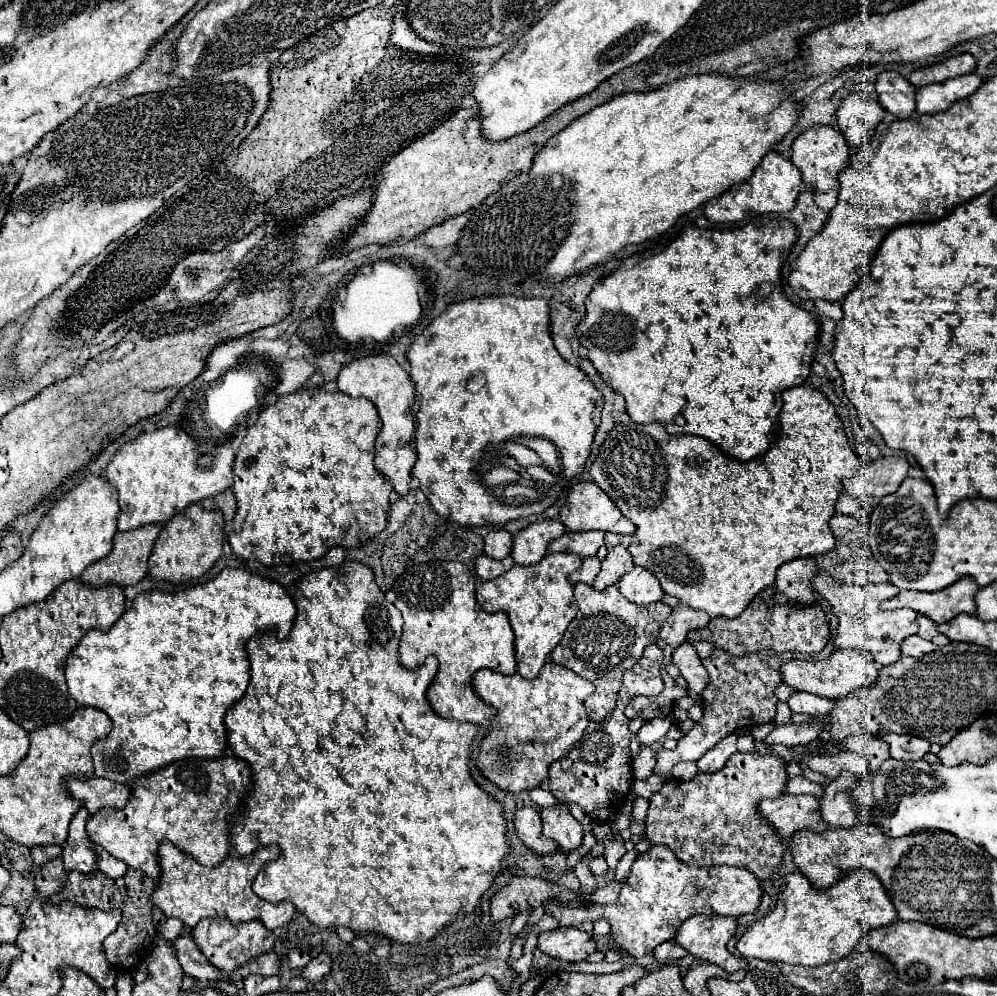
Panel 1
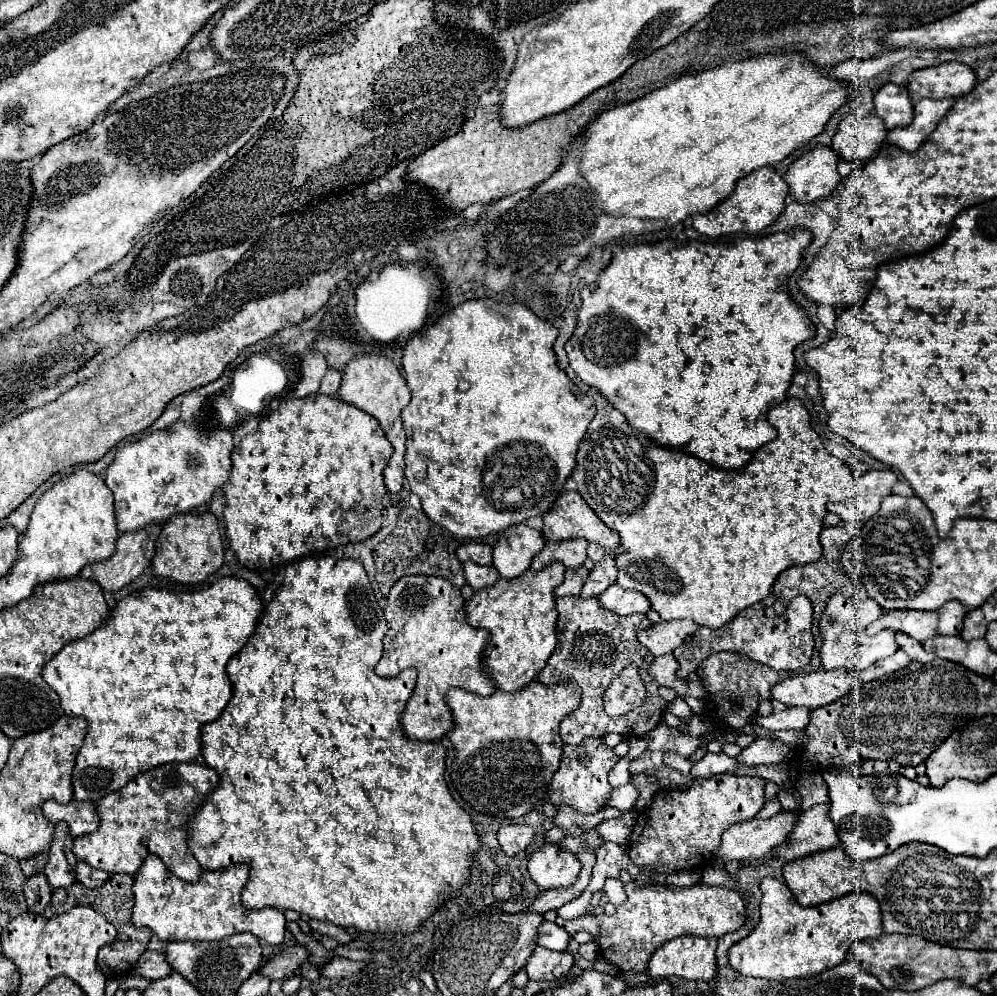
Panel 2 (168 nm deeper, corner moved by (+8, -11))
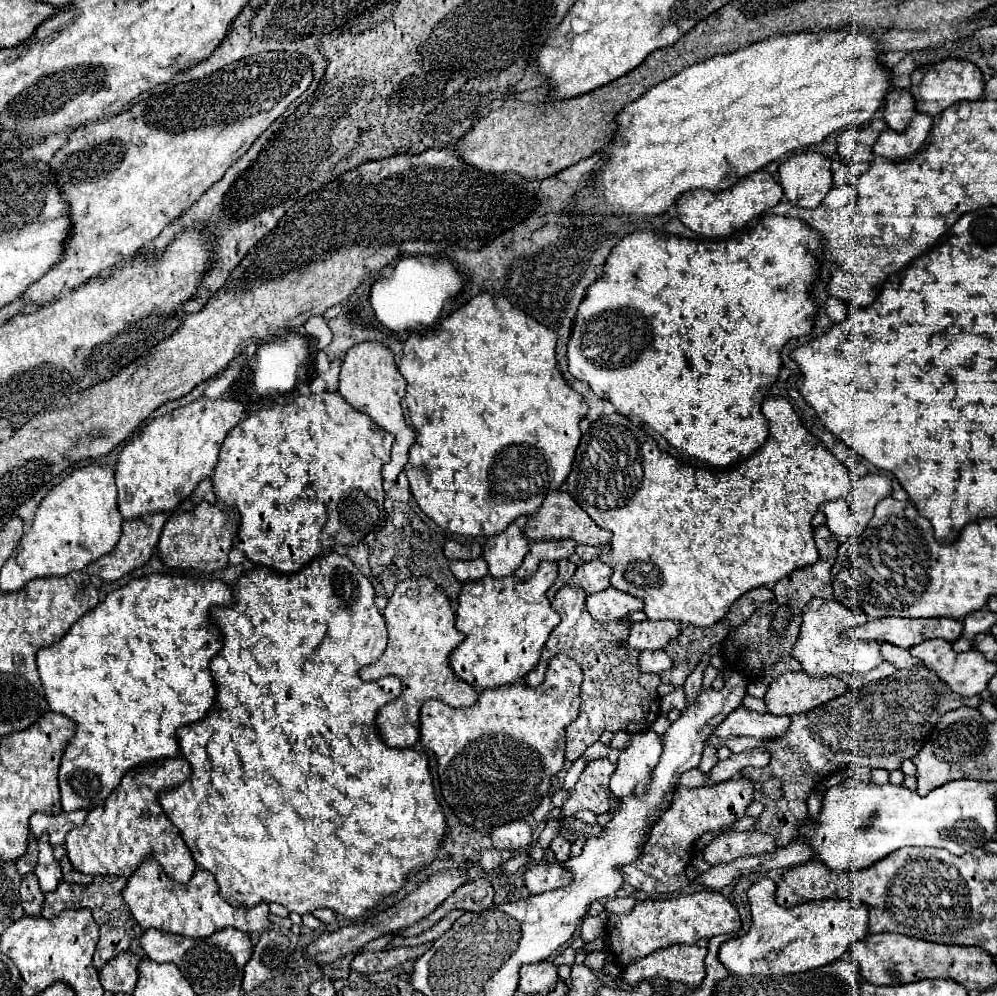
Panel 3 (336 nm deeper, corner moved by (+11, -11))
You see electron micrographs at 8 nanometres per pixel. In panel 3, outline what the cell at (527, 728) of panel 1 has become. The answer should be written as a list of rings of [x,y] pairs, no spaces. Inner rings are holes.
[[[555,655],[549,665],[547,665],[547,675],[545,675],[545,681],[539,685],[539,687],[529,687],[525,683],[511,683],[511,685],[503,685],[503,687],[493,687],[493,689],[485,689],[479,693],[479,699],[475,705],[471,707],[461,707],[461,709],[453,709],[441,701],[427,701],[427,705],[423,705],[421,709],[421,715],[419,715],[419,743],[427,749],[431,749],[437,757],[437,771],[439,771],[439,783],[441,783],[441,795],[443,799],[447,801],[447,805],[453,809],[453,813],[457,815],[457,823],[449,823],[449,825],[455,825],[455,827],[447,827],[445,831],[445,837],[439,845],[439,851],[437,851],[437,857],[433,861],[433,869],[461,869],[465,873],[471,875],[471,879],[477,879],[483,869],[477,865],[477,859],[481,855],[481,851],[485,847],[491,847],[491,831],[493,827],[499,827],[499,825],[505,825],[505,823],[511,823],[515,819],[525,819],[527,815],[531,815],[537,805],[541,803],[541,799],[547,795],[549,791],[549,779],[553,779],[561,767],[563,767],[563,761],[565,761],[565,729],[577,719],[579,715],[579,707],[581,707],[581,683],[583,683],[583,671],[581,667],[569,657],[569,655]]]

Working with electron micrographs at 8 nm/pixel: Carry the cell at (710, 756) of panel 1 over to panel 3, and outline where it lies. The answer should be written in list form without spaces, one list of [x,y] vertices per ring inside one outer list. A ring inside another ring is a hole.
[[[705,745],[705,749],[703,749],[703,755],[701,755],[701,763],[699,763],[699,769],[703,771],[703,773],[707,773],[713,765],[717,763],[717,749],[713,747],[713,745]]]

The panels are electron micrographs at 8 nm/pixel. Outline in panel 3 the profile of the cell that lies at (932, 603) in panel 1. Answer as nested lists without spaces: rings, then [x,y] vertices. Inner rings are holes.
[[[885,617],[867,621],[859,627],[851,627],[845,631],[845,635],[861,641],[887,641],[891,645],[909,649],[925,639],[945,639],[949,643],[957,641],[961,637],[961,621]]]

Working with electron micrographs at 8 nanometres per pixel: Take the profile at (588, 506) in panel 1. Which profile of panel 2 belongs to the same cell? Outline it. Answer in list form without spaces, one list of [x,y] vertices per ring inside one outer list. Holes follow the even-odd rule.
[[[568,491],[556,499],[554,509],[544,515],[542,535],[546,541],[584,537],[604,549],[616,549],[620,545],[620,537],[610,527],[600,523],[596,513],[576,491]]]

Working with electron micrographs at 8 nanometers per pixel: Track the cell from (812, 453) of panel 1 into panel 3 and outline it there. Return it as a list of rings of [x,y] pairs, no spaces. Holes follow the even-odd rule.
[[[769,397],[763,403],[763,415],[769,421],[769,439],[765,441],[763,447],[759,447],[749,459],[737,463],[737,465],[729,465],[729,467],[697,467],[691,463],[683,463],[679,459],[675,459],[673,455],[657,449],[657,443],[651,435],[647,435],[641,427],[637,427],[635,423],[631,423],[627,417],[623,417],[621,413],[611,413],[611,415],[603,415],[599,417],[595,423],[591,423],[591,427],[587,429],[587,433],[583,433],[581,443],[577,447],[577,455],[573,461],[573,469],[567,477],[567,491],[569,495],[579,503],[579,507],[603,529],[609,529],[613,533],[611,537],[611,551],[607,555],[601,555],[601,561],[611,565],[613,575],[611,575],[611,587],[629,593],[637,599],[641,599],[645,603],[643,613],[651,620],[671,619],[681,623],[699,625],[699,627],[709,627],[713,623],[717,623],[719,619],[725,617],[725,613],[729,611],[729,607],[747,591],[751,591],[753,587],[773,587],[773,583],[777,583],[779,579],[783,579],[787,573],[805,567],[805,565],[813,565],[819,559],[815,541],[813,541],[813,527],[811,527],[811,519],[817,513],[819,505],[825,501],[833,501],[839,497],[845,497],[849,493],[849,483],[851,475],[849,469],[837,461],[837,457],[833,453],[829,453],[825,449],[825,445],[821,441],[817,441],[799,421],[799,417],[795,415],[791,403],[783,397]]]

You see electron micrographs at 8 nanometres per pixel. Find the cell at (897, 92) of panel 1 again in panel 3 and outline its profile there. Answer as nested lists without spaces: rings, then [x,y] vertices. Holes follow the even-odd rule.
[[[893,89],[887,93],[885,97],[885,109],[883,109],[883,117],[887,121],[887,125],[893,131],[903,133],[911,121],[915,113],[915,99],[909,91],[905,89]]]

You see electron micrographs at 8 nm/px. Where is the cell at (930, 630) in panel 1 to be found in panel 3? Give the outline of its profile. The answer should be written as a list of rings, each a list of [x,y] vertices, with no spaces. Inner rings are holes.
[[[881,643],[881,655],[897,669],[913,669],[919,665],[917,659],[909,655],[909,649],[899,649],[899,647],[893,647],[891,643]]]

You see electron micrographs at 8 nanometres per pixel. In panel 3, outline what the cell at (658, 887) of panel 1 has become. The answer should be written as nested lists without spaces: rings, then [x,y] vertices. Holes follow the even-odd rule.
[[[699,891],[699,893],[691,893],[691,895],[683,895],[683,897],[675,897],[675,899],[647,899],[645,903],[637,903],[631,913],[627,915],[615,915],[609,917],[607,923],[607,935],[611,941],[611,953],[615,955],[615,961],[621,967],[627,967],[629,963],[647,957],[653,951],[671,947],[671,945],[693,945],[697,943],[701,937],[711,939],[715,935],[725,935],[725,933],[737,933],[741,929],[741,921],[739,921],[739,913],[735,909],[735,905],[731,901],[727,901],[721,893],[715,891]]]

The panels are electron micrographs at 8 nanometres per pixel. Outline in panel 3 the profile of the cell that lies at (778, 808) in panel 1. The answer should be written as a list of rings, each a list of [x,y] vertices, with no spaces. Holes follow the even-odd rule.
[[[735,831],[735,833],[723,833],[717,839],[713,839],[703,849],[703,859],[709,865],[719,865],[745,855],[763,855],[775,849],[777,849],[775,839],[771,835],[759,831],[741,831],[741,833]]]

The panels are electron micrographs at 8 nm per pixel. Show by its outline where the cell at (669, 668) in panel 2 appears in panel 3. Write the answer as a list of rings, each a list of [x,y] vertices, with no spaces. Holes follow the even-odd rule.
[[[659,649],[659,651],[641,651],[639,655],[639,669],[643,673],[661,673],[670,669],[673,666],[673,662],[669,655]]]

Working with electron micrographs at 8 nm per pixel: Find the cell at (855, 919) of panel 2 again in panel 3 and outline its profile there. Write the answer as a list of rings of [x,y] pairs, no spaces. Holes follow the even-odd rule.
[[[759,879],[747,891],[751,909],[751,929],[743,937],[725,941],[719,947],[719,961],[727,971],[739,975],[791,975],[841,959],[841,955],[867,935],[869,911],[851,899],[819,899],[799,907],[779,907],[775,903],[775,883]],[[809,931],[809,933],[807,933]]]

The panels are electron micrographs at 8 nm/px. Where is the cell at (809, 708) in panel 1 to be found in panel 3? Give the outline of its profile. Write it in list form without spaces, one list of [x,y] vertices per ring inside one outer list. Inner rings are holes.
[[[737,707],[723,723],[717,727],[715,735],[723,741],[731,737],[755,737],[755,739],[775,739],[787,731],[791,719],[775,717],[771,713],[757,713],[745,707]]]

